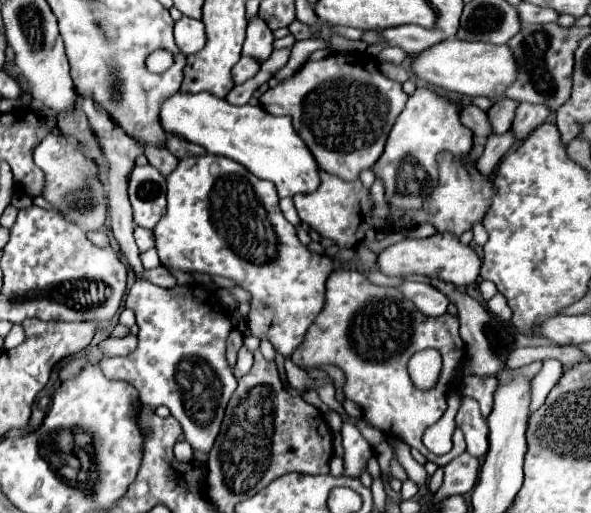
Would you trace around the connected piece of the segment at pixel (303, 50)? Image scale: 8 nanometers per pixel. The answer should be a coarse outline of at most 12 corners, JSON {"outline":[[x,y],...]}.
{"outline":[[321,39],[297,41],[287,67],[275,77],[293,77],[305,59],[317,51],[327,49]]}

